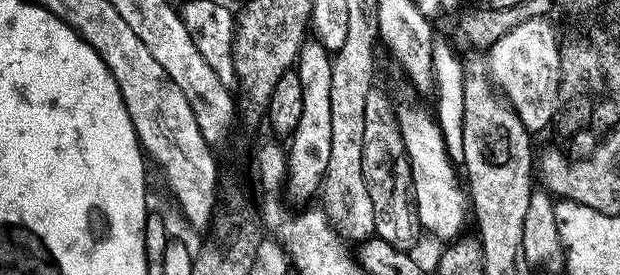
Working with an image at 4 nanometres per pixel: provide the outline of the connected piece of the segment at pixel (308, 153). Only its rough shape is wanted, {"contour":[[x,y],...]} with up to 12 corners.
{"contour":[[304,39],[301,122],[289,138],[286,183],[320,191],[329,166],[332,57]]}

